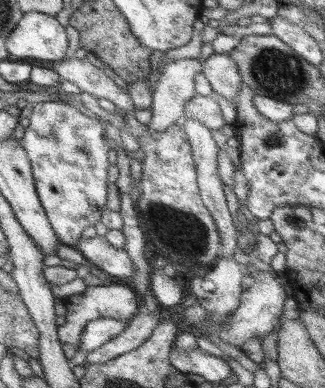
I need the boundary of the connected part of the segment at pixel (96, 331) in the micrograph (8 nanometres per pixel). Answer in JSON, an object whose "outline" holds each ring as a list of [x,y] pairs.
{"outline":[[[98,318],[88,322],[82,330],[82,342],[80,342],[78,354],[74,354],[68,360],[70,368],[76,368],[76,366],[82,368],[86,364],[86,354],[100,348],[104,342],[110,342],[112,338],[116,338],[128,326],[128,322],[130,320],[112,320],[112,318]]]}

